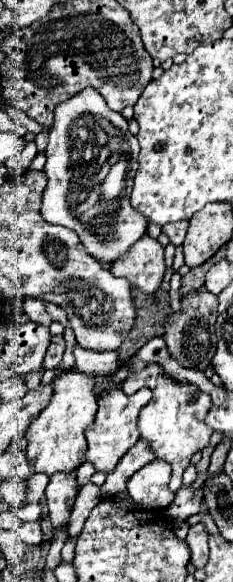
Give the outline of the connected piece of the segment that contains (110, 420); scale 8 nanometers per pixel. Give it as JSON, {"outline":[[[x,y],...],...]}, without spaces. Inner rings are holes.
{"outline":[[[114,388],[96,398],[98,400],[96,420],[94,420],[94,426],[86,428],[86,440],[88,440],[86,460],[92,462],[98,472],[106,472],[106,474],[112,472],[112,468],[120,462],[120,458],[128,452],[128,448],[132,448],[132,444],[136,444],[136,440],[140,438],[138,414],[150,402],[150,398],[152,398],[150,388],[142,388],[132,396],[126,396],[120,388]]]}

